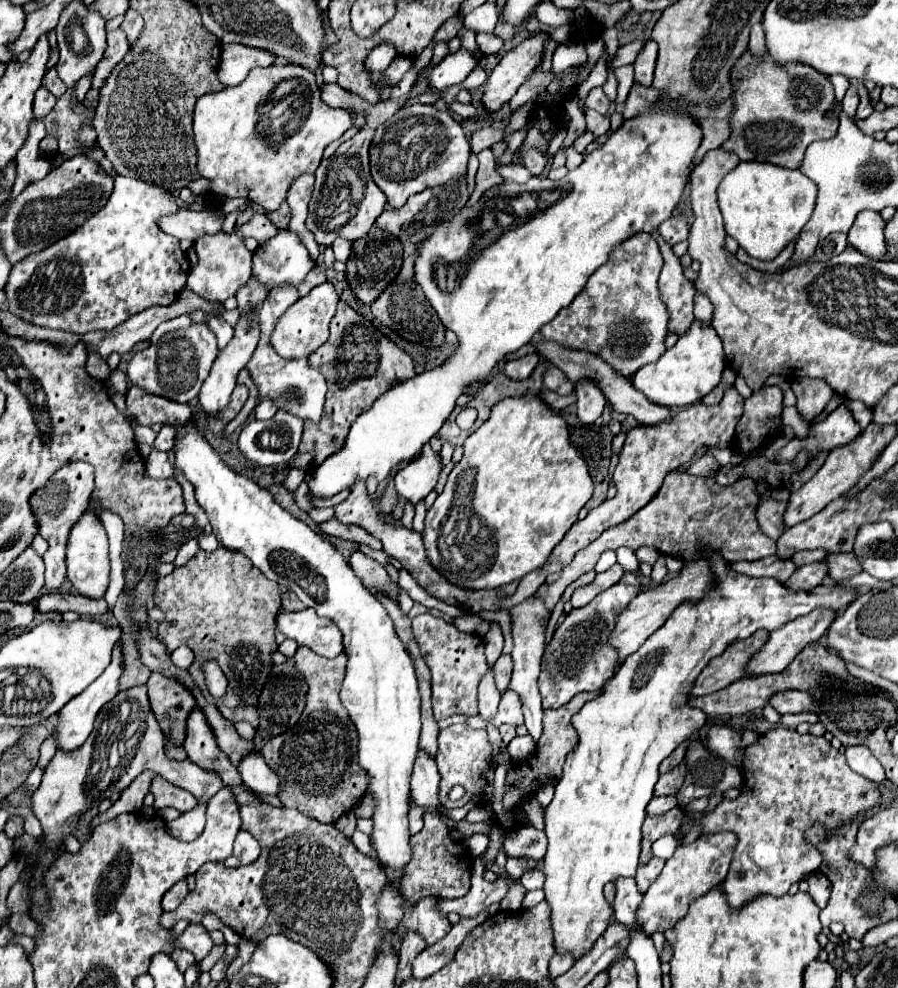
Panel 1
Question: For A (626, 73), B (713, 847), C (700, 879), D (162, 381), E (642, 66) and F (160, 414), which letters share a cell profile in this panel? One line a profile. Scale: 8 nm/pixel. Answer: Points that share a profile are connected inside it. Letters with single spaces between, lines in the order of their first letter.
A
B C
D
E
F

